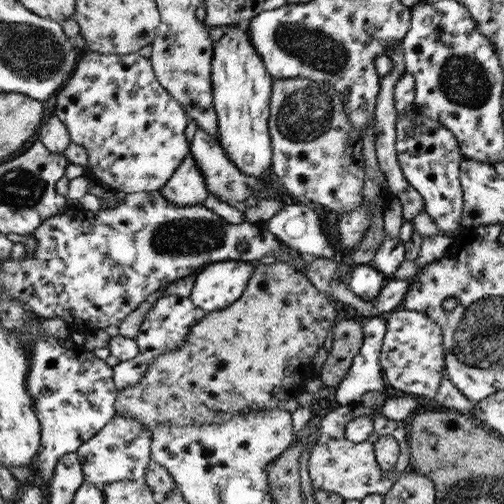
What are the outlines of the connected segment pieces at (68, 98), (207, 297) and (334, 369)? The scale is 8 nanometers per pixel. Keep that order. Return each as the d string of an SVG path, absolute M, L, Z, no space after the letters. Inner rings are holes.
M93 51L83 55L70 82L55 94L55 116L66 125L71 142L86 149L92 180L126 194L162 190L191 151L184 136L188 126L184 108L161 85L150 59L140 54L104 55Z
M222 261L207 265L201 272L194 275L196 284L190 298L202 310L213 313L226 309L241 298L256 268L246 261Z
M342 320L334 329L333 347L318 376L326 386L338 386L362 346L363 327L358 320Z

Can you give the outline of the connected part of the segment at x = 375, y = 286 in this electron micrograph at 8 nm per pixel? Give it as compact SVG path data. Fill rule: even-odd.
M371 264L353 265L348 273L347 285L364 300L375 299L387 283L387 277Z

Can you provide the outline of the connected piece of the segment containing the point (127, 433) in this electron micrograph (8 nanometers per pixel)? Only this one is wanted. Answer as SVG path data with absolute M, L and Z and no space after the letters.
M117 414L113 420L94 437L82 444L75 452L79 458L85 482L103 487L111 482L121 480L143 481L145 470L152 460L152 431L135 418Z

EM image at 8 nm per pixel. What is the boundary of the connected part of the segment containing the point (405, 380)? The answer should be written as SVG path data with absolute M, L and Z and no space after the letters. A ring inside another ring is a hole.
M398 308L387 314L388 332L384 338L384 348L381 350L381 367L384 380L392 391L412 395L413 397L436 398L441 388L443 378L448 377L445 369L445 348L443 347L443 328L430 320L420 311Z

